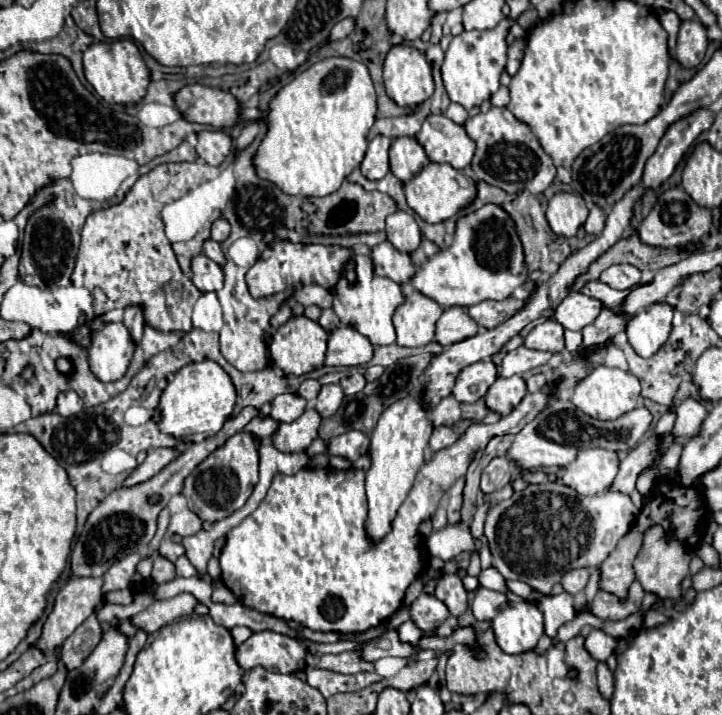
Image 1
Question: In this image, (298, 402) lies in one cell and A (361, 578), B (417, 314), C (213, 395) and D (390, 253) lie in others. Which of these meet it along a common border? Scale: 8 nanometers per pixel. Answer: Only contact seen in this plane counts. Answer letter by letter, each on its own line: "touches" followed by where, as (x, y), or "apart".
A: apart
B: apart
C: apart
D: apart

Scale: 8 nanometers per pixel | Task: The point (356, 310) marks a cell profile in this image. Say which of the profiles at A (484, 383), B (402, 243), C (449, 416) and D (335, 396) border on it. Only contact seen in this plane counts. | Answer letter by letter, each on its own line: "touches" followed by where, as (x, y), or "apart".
A: apart
B: apart
C: apart
D: apart

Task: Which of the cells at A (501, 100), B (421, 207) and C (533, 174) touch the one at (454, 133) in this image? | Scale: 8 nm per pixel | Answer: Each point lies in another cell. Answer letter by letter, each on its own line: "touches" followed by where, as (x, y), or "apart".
A: apart
B: touches (445, 162)
C: touches (473, 140)

